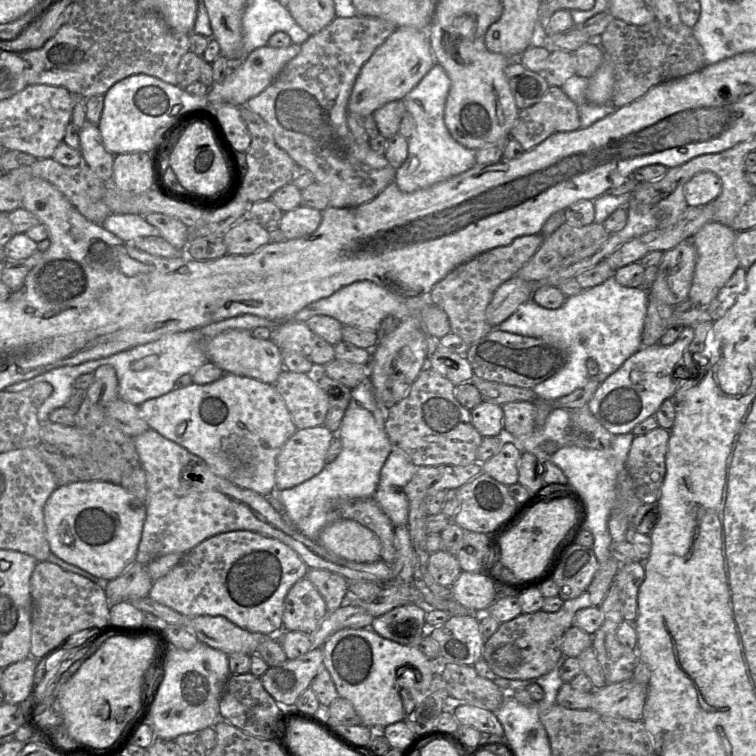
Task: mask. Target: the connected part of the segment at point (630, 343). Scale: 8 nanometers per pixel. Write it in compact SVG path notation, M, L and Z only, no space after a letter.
M611 276L599 285L567 297L564 304L557 309L541 307L530 299L519 305L510 317L493 329L528 337L558 339L564 344L569 354L567 365L532 388L540 401L554 401L572 393L590 380L586 368L588 359L594 359L598 363L598 374L592 379L601 383L643 347L642 333L647 305L647 290L623 286Z

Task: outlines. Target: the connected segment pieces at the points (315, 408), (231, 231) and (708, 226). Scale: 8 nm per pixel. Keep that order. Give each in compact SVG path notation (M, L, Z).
M283 369L274 386L288 409L298 430L323 426L329 411L328 397L317 384L315 374L305 374Z
M247 217L231 226L222 237L231 255L251 254L270 242L269 230Z
M708 222L691 238L697 259L688 300L694 306L707 307L736 269L740 267L735 251L736 234L737 232L730 226L719 222Z

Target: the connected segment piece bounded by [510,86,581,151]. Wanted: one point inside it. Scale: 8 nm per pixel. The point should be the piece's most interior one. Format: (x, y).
(555, 112)

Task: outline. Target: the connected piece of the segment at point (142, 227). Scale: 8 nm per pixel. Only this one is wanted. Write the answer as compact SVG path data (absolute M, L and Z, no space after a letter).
M110 214L101 226L128 243L140 238L160 237L159 230L147 223L142 215Z

